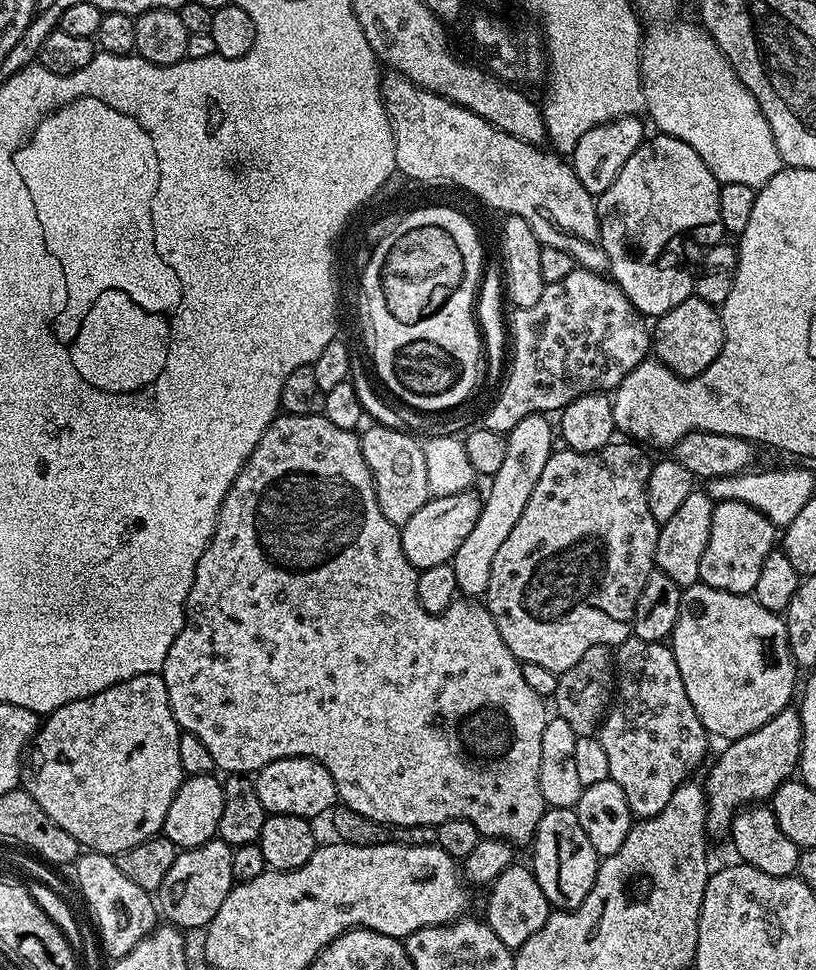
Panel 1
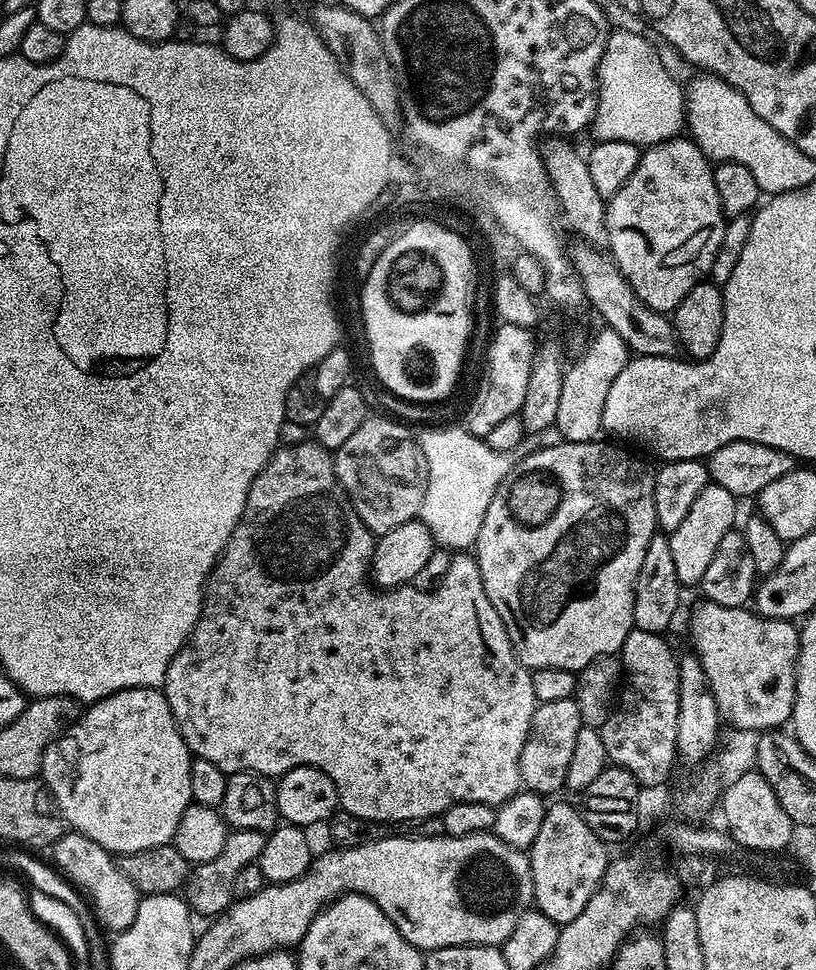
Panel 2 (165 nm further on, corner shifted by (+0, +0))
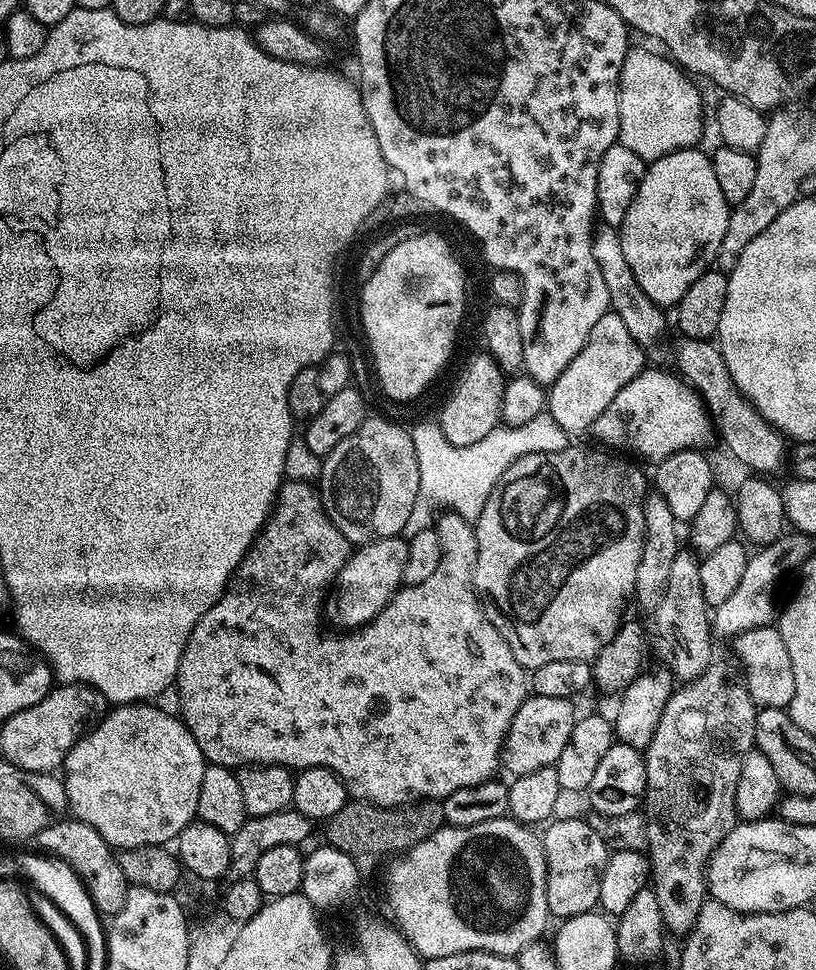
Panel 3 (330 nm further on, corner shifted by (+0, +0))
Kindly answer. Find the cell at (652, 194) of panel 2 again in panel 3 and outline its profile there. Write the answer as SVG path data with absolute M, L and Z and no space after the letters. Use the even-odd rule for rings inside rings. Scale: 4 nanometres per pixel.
M699 147L683 148L651 161L645 167L638 194L634 194L634 202L630 202L630 210L626 210L626 218L618 229L622 254L626 254L626 262L630 270L634 270L634 278L638 278L638 286L646 290L646 298L661 306L679 304L682 294L716 264L722 238L726 238L730 206L726 198L722 198L711 155L700 151Z

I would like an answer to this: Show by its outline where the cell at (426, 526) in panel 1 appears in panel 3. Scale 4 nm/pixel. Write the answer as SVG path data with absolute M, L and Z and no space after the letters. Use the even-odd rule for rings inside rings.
M387 536L361 544L349 555L334 585L336 605L332 608L332 616L340 627L337 629L355 630L369 624L392 601L404 584L402 570L407 553L408 545L400 536Z

